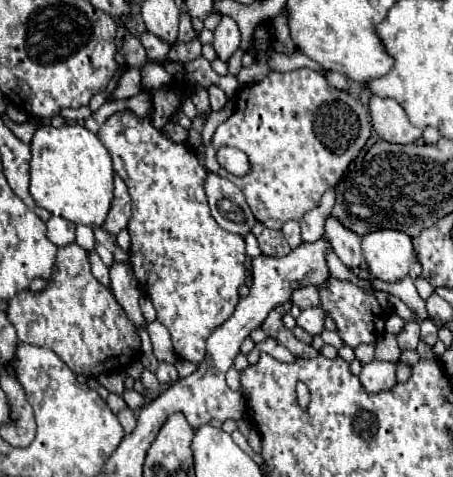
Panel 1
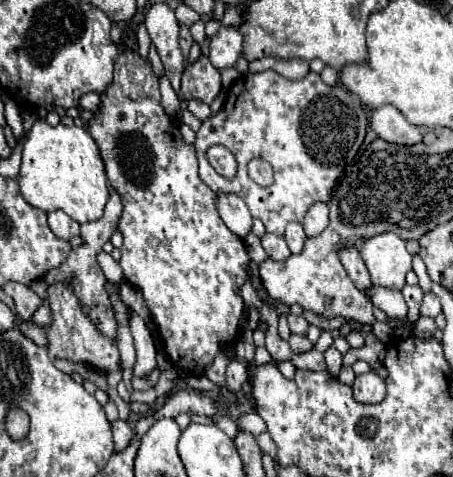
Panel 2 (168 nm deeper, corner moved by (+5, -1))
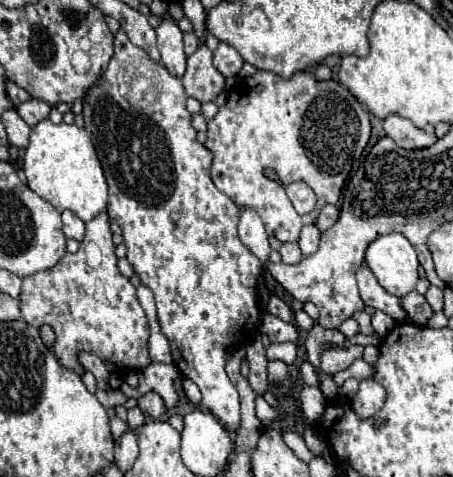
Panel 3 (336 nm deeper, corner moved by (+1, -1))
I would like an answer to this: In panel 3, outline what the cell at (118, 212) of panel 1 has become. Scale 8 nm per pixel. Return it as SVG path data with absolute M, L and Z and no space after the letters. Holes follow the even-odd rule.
M100 212L96 218L86 222L86 236L84 236L78 252L74 252L74 254L68 252L54 268L32 274L22 280L20 310L22 310L22 318L30 326L40 328L42 324L50 324L54 328L54 332L56 332L54 354L64 368L74 370L76 374L84 372L84 368L76 360L78 352L92 352L92 354L100 356L102 360L112 360L112 362L116 362L116 366L122 372L130 372L130 370L138 372L150 364L146 314L138 302L136 288L116 268L116 254L114 254L114 244L112 244L108 212Z

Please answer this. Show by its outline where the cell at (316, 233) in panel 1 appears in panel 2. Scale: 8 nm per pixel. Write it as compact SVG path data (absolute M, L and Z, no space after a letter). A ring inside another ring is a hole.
M316 202L304 218L304 230L308 236L318 236L326 226L328 226L328 204Z

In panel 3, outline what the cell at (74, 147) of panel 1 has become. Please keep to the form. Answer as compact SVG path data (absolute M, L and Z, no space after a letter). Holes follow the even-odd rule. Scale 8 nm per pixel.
M48 118L32 128L24 154L24 174L28 186L56 210L72 210L80 220L88 222L108 204L108 188L104 170L84 128L74 124L52 124Z

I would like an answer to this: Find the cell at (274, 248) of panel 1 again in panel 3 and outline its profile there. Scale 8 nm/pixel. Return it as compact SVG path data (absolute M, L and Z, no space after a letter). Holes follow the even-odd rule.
M284 242L280 248L280 256L284 264L298 264L302 260L302 252L296 242Z

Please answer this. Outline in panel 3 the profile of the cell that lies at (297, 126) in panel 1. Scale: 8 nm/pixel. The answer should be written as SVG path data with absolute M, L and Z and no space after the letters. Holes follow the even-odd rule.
M258 70L254 76L246 78L228 96L226 106L208 122L206 146L214 154L212 162L212 182L240 208L252 208L262 218L266 232L276 236L280 242L296 242L304 224L314 224L318 212L324 204L336 204L342 186L350 174L354 158L358 158L370 138L370 116L368 110L350 94L346 86L336 80L316 80L312 72L296 72L292 78L280 78L274 72ZM272 168L278 174L278 182L264 178L262 170ZM304 180L314 190L318 202L312 212L298 216L292 208L284 186Z

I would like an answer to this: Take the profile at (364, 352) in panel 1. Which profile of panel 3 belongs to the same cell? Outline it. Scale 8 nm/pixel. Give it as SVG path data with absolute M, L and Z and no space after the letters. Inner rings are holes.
M348 318L348 320L344 320L342 324L340 324L340 328L338 328L346 338L352 338L352 336L356 336L356 334L360 334L360 326L358 326L358 322L354 320L354 318Z

